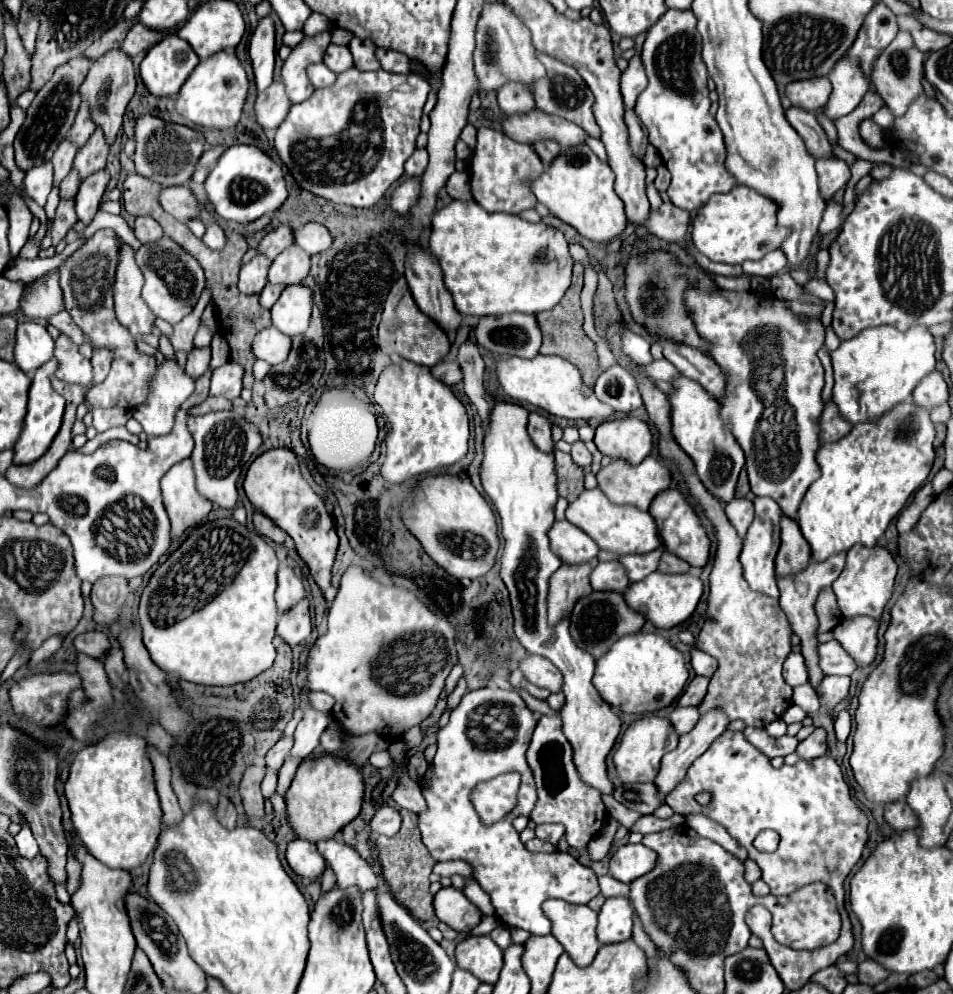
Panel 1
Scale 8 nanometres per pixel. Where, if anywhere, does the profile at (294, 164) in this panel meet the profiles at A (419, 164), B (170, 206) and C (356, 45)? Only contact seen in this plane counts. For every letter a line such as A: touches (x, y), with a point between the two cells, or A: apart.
A: touches (406, 159)
B: apart
C: touches (366, 70)

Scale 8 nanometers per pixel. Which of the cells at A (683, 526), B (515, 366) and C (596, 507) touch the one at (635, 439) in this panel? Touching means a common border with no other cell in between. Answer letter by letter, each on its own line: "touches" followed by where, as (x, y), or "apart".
A: apart
B: touches (605, 419)
C: apart

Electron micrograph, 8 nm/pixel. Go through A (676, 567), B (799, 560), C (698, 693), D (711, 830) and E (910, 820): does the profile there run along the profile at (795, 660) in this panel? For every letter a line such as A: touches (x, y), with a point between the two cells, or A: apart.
A: apart
B: apart
C: apart
D: apart
E: apart

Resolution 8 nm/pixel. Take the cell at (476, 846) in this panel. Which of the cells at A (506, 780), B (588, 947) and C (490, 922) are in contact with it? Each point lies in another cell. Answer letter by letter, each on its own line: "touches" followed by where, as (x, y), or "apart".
A: touches (490, 779)
B: touches (557, 898)
C: touches (498, 919)

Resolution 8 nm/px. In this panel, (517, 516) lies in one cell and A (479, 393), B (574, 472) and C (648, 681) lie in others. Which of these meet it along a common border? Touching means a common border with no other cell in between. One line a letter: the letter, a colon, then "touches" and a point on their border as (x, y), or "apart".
A: touches (489, 417)
B: touches (556, 476)
C: touches (599, 692)

